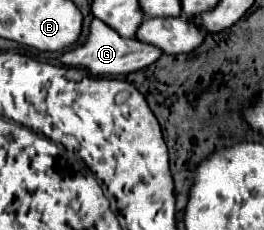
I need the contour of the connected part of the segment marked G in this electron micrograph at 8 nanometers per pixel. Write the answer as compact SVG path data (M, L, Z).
M97 18L89 26L89 34L85 40L85 46L77 46L63 56L59 56L59 62L63 66L73 66L73 68L85 68L89 76L117 76L117 74L129 74L133 70L141 70L149 66L149 62L155 62L161 56L159 50L153 50L153 46L145 46L137 42L135 38L127 40L121 38L119 34L113 34L109 26L103 22L97 22Z

